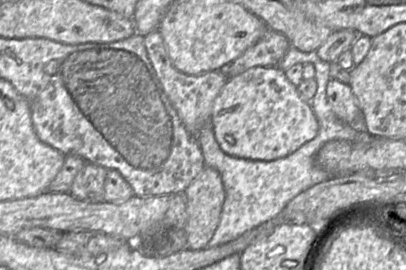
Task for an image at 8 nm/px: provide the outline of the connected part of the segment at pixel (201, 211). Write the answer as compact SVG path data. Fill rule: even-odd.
M205 166L184 191L188 220L185 226L187 247L203 250L208 247L220 222L225 189L220 173Z

